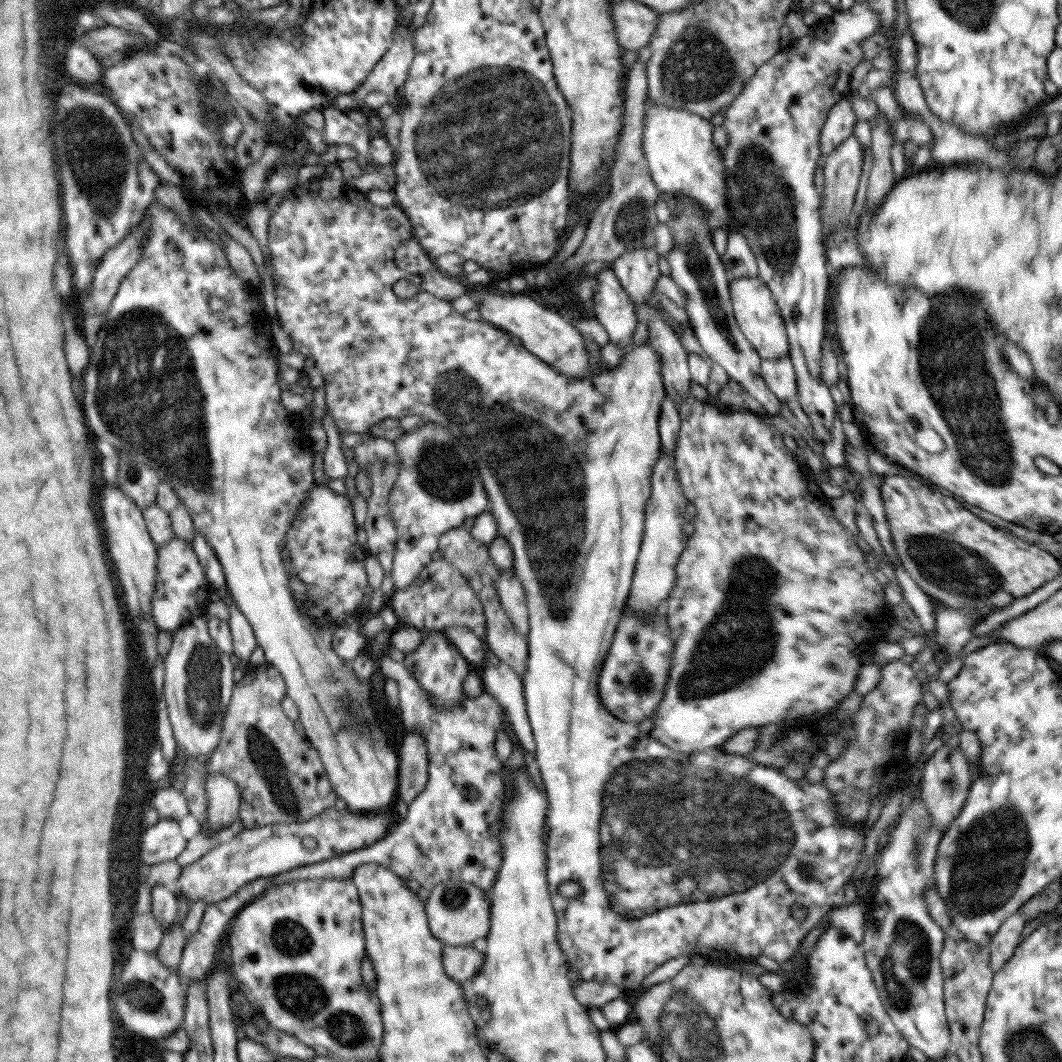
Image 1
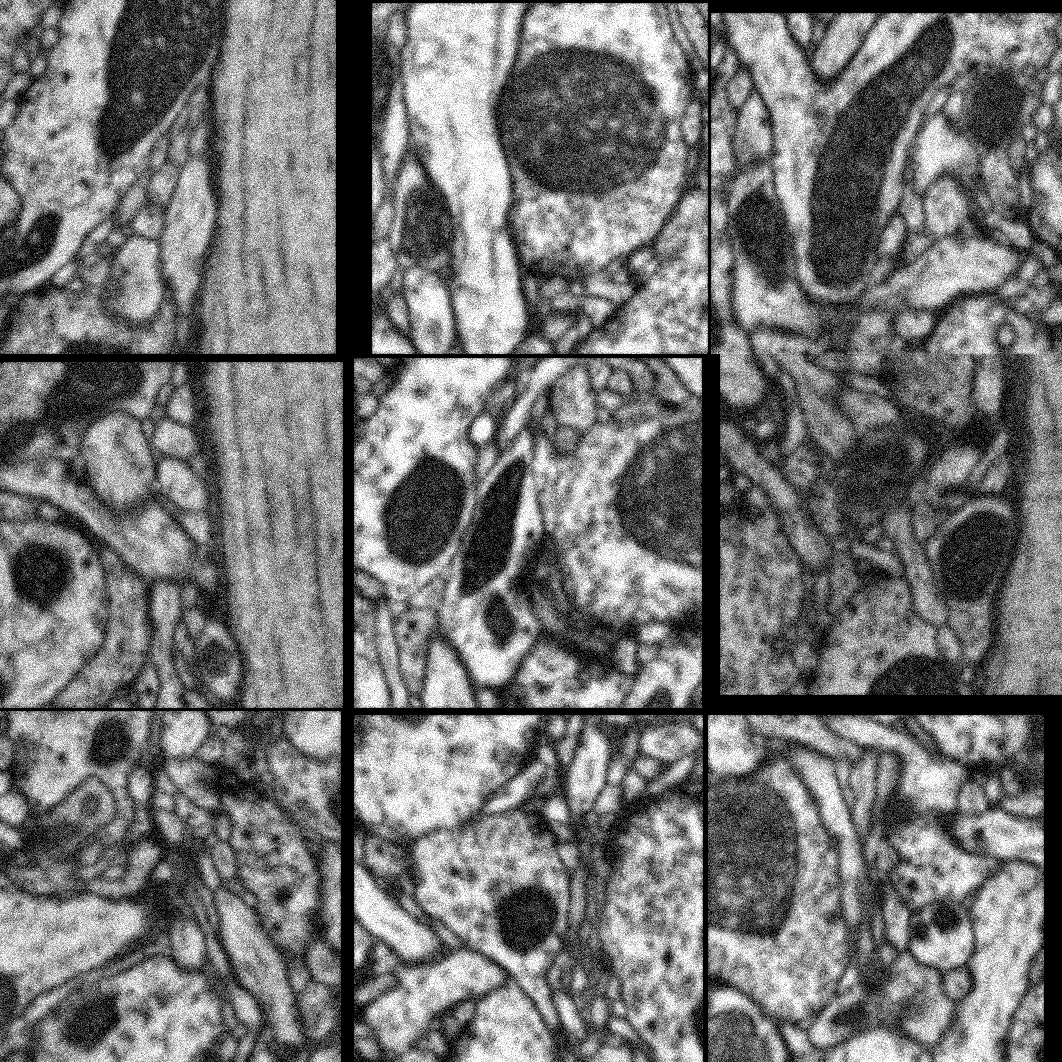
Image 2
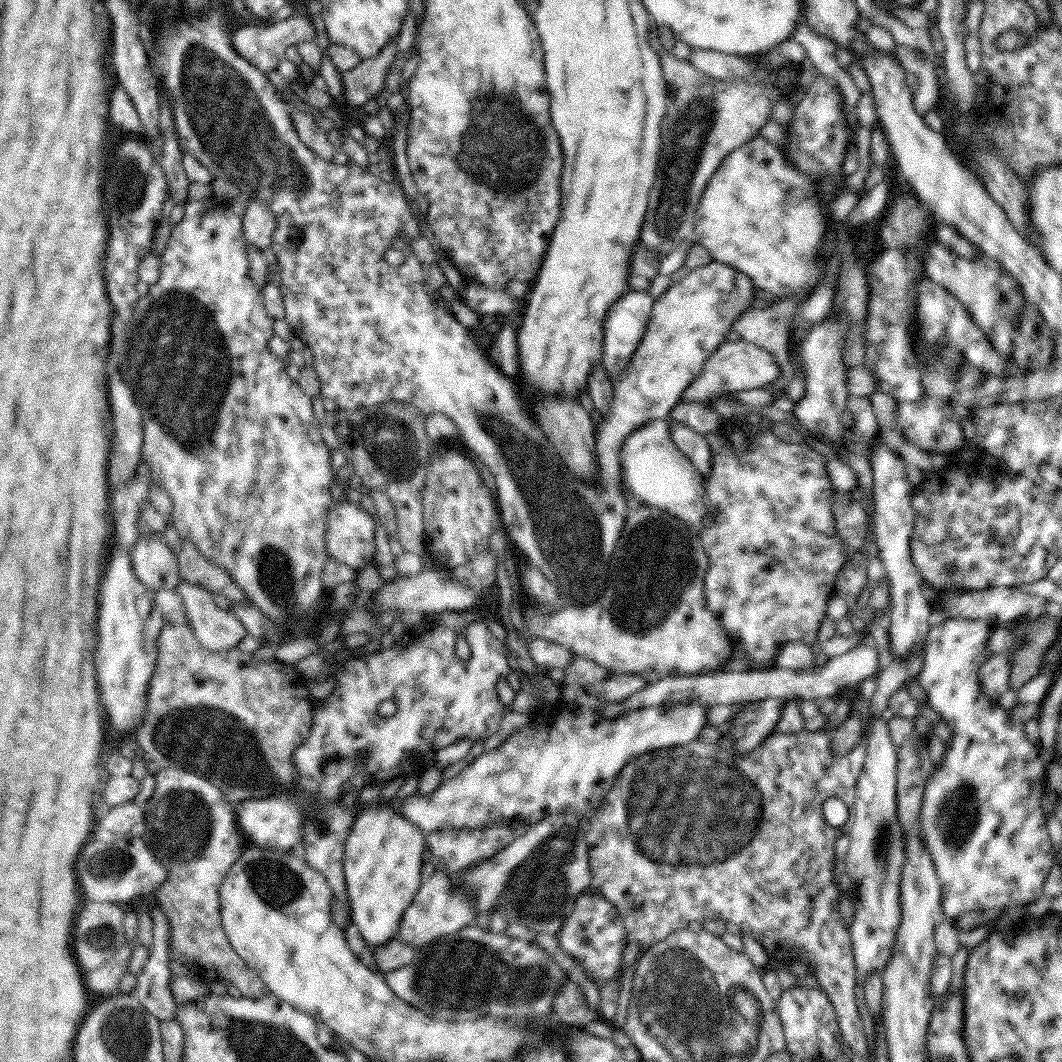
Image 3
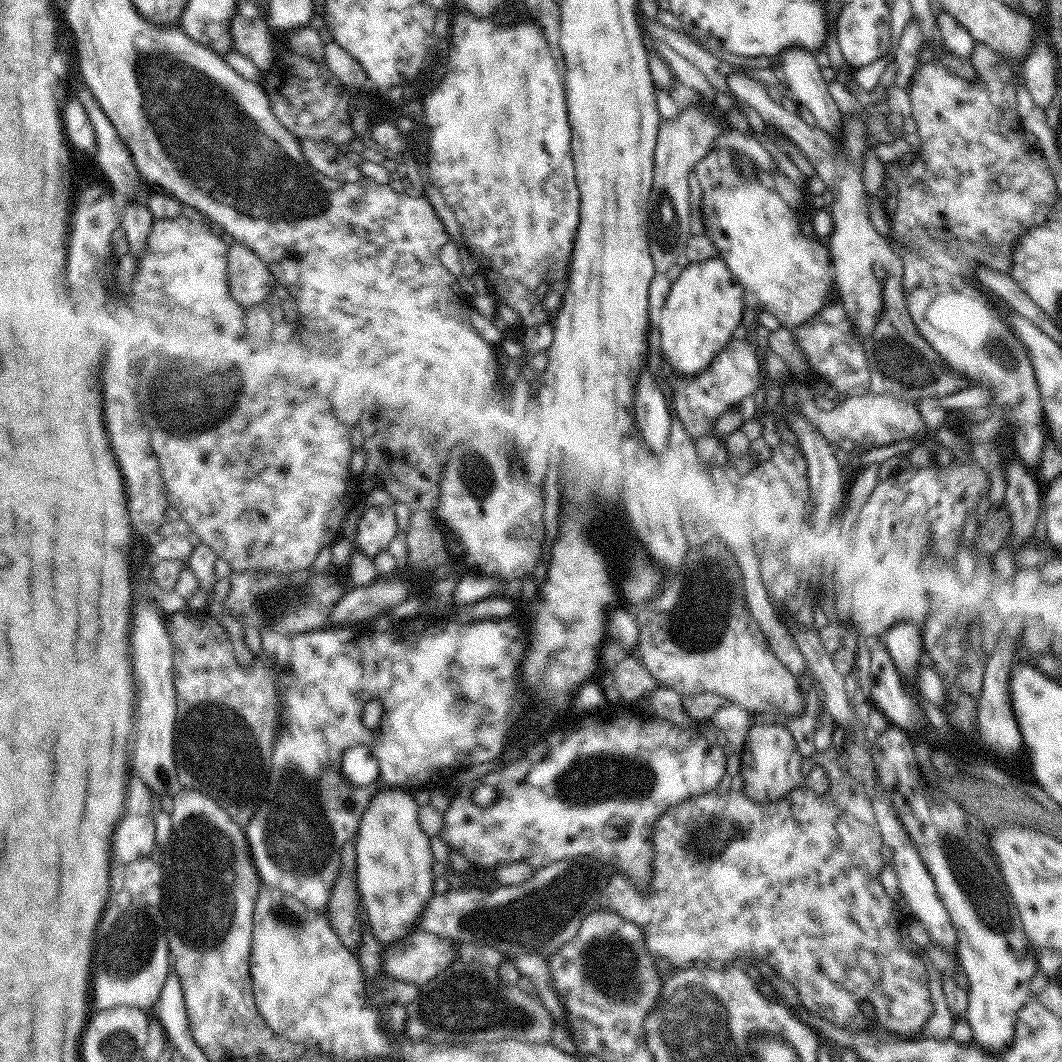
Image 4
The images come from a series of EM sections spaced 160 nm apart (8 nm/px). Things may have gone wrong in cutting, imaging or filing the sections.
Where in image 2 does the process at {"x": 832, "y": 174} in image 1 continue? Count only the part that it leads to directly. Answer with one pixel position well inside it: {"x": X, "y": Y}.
{"x": 259, "y": 965}

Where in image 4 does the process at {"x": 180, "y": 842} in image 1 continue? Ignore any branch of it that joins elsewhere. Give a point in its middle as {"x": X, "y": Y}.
{"x": 140, "y": 876}

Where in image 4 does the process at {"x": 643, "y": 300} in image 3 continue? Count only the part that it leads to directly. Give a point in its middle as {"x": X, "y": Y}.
{"x": 653, "y": 418}

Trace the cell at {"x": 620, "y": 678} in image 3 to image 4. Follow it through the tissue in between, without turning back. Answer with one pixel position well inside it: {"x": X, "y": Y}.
{"x": 702, "y": 707}

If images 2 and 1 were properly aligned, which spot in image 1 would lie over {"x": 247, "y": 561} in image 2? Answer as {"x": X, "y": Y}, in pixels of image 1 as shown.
{"x": 89, "y": 913}

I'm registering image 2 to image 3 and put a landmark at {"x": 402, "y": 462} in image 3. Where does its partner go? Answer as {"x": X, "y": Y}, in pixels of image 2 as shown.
{"x": 984, "y": 127}

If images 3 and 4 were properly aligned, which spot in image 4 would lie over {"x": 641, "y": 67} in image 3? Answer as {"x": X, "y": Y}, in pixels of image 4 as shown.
{"x": 633, "y": 37}

